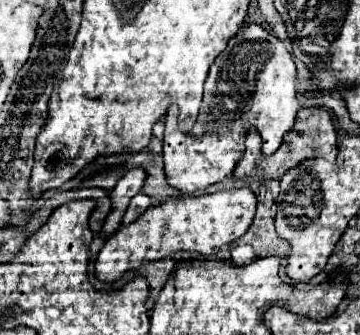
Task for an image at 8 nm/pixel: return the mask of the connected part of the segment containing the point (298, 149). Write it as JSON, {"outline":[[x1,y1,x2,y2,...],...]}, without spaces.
{"outline":[[314,109,312,117,306,119,304,127,296,125,294,131,288,131,284,135,284,141,282,141,280,149,274,155,270,155,270,157,262,155,258,143,260,143,260,135,256,131,250,131,248,137,246,137,244,157,236,165,236,169,232,173,232,179,246,179,246,177,264,179,264,181,268,181,268,179,280,179,286,171,294,169,296,165,300,165,306,159,318,159,318,157,328,159,328,161,336,159,336,131,334,131,334,125,332,125,332,119,330,119,328,111,324,111,324,109]]}

